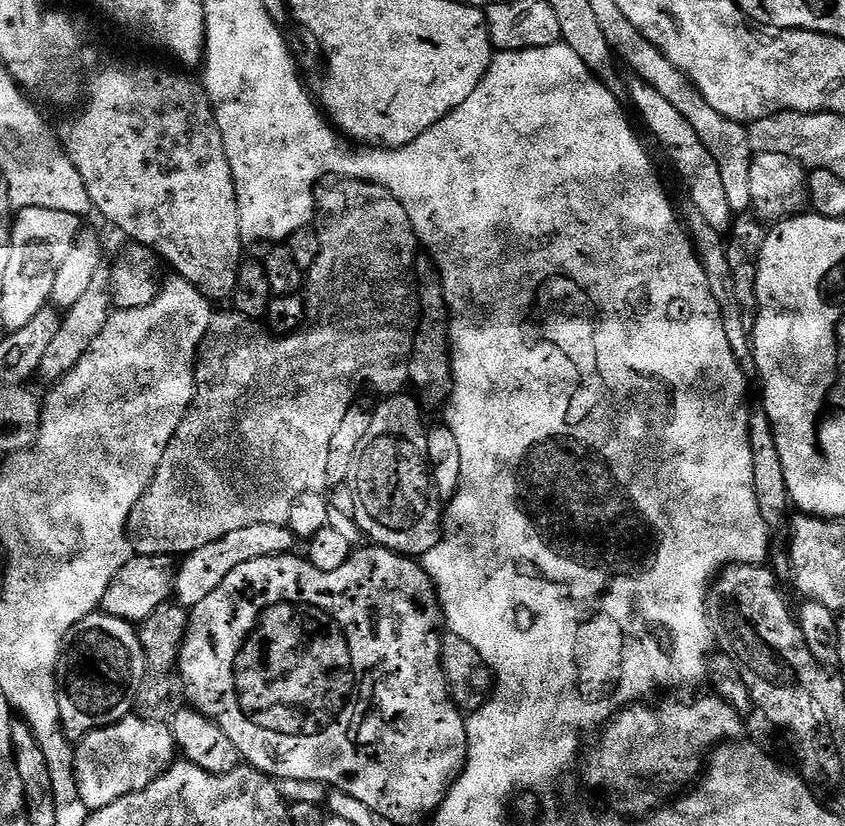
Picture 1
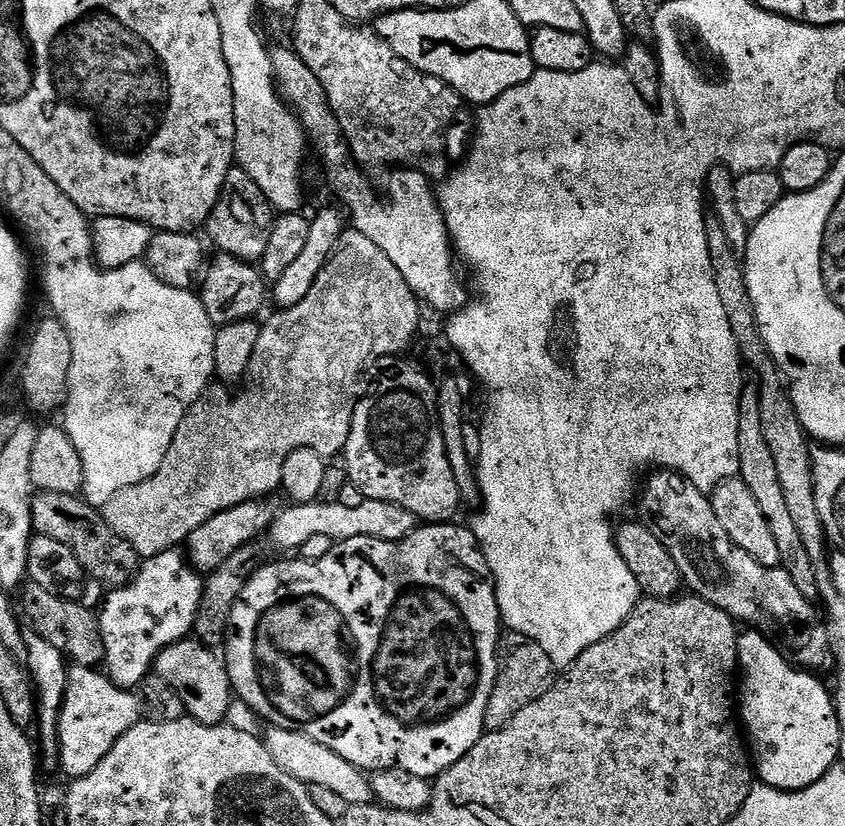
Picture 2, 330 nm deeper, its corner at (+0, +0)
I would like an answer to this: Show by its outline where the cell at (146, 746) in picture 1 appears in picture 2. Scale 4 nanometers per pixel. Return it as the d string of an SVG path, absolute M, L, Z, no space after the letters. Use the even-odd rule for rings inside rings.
M73 667L68 674L68 689L60 708L56 731L60 746L59 771L65 772L72 780L90 774L90 770L94 770L94 766L110 754L118 738L122 738L126 730L141 723L141 720L140 698L135 691L117 687L103 671L96 668Z

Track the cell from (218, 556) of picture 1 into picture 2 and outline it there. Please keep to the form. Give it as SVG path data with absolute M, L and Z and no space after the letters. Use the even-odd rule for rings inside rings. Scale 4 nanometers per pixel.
M364 500L362 506L342 506L335 502L323 504L292 504L288 509L277 511L276 520L268 527L266 540L269 540L280 554L292 554L301 548L309 538L318 534L334 542L350 538L378 538L379 540L401 540L415 532L418 521L410 510L402 510L390 502Z

